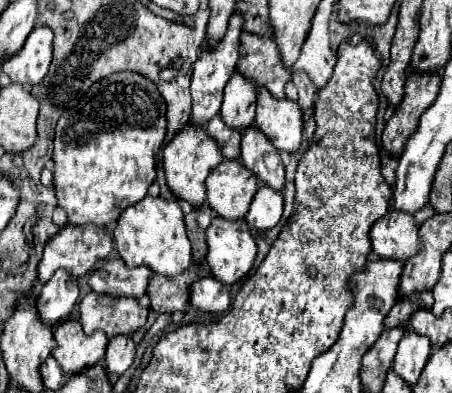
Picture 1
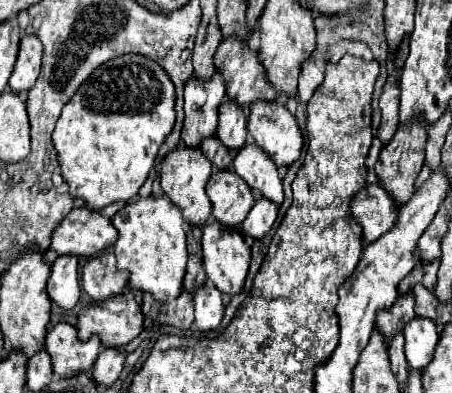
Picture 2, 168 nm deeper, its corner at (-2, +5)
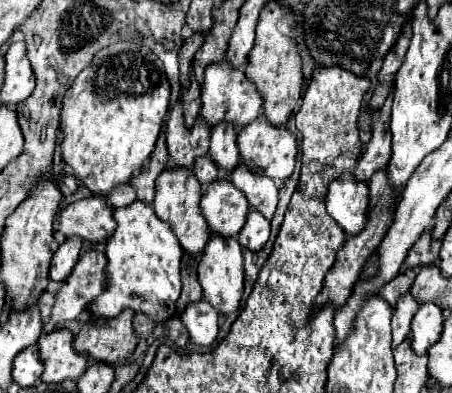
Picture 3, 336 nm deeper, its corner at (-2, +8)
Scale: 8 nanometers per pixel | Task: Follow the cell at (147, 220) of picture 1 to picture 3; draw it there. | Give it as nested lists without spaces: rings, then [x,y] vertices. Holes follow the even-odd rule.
[[[134,202],[126,208],[118,208],[114,210],[114,220],[118,224],[116,232],[106,240],[106,258],[108,264],[104,268],[106,274],[106,288],[100,296],[94,298],[94,302],[88,304],[88,310],[94,318],[114,318],[118,316],[122,310],[132,310],[132,312],[140,312],[146,314],[150,320],[154,320],[156,324],[168,320],[170,316],[174,316],[176,312],[176,300],[180,296],[180,258],[182,258],[182,248],[178,244],[178,238],[174,236],[172,228],[160,220],[152,206],[146,206],[144,202]]]

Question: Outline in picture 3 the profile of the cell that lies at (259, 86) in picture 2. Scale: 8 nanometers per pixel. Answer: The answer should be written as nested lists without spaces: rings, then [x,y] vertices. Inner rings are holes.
[[[228,62],[222,64],[210,64],[210,68],[206,68],[204,72],[204,84],[202,84],[202,108],[200,108],[200,116],[204,118],[204,122],[214,128],[220,122],[230,122],[234,126],[244,128],[246,124],[250,124],[252,120],[256,120],[262,112],[262,98],[256,90],[256,86],[244,76],[242,70],[234,70],[230,68]]]

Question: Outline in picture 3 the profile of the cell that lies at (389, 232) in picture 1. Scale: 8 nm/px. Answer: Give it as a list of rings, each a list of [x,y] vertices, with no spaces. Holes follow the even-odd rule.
[[[344,172],[344,176],[338,176],[328,184],[324,204],[336,224],[348,236],[354,236],[366,226],[368,186],[356,182],[350,172]]]

